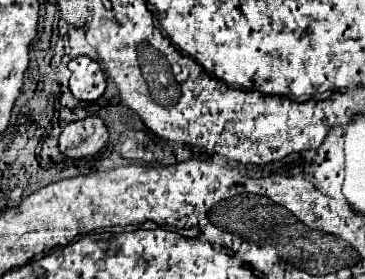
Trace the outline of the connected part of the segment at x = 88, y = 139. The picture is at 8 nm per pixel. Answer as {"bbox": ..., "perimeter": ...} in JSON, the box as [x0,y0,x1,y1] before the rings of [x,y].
{"bbox":[59,117,107,159],"perimeter":[[[85,117],[69,123],[59,135],[59,151],[65,157],[81,159],[99,153],[107,143],[107,127],[99,117]]]}

